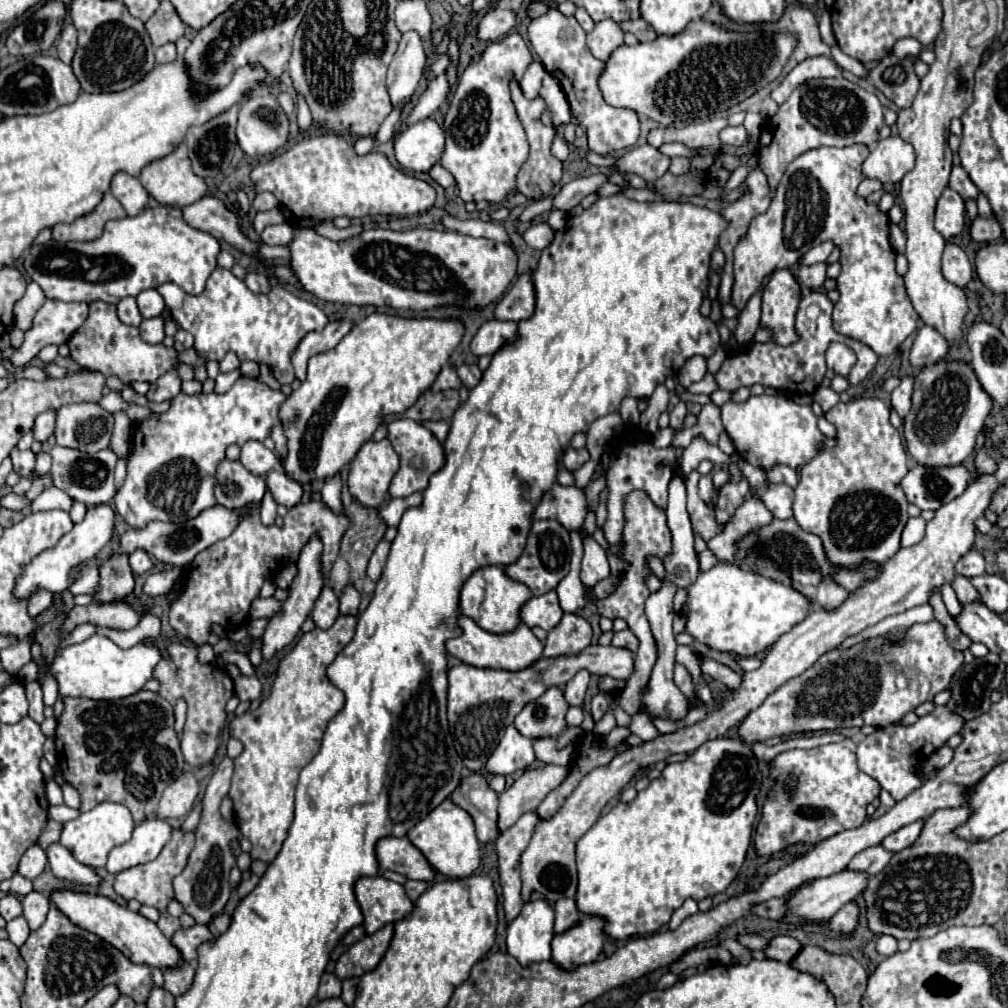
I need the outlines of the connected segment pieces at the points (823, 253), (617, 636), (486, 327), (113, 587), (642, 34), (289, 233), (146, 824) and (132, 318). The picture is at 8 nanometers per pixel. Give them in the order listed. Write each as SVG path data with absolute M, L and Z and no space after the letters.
M824 241L822 245L816 245L816 247L812 247L812 249L802 257L800 265L810 267L810 265L816 265L816 263L824 263L824 261L828 259L828 255L832 253L832 249L834 249L834 243L832 243L832 241Z
M628 629L626 631L620 631L620 633L614 633L614 639L612 639L612 645L614 647L624 647L632 653L638 651L638 639L634 637L634 633L630 633Z
M492 319L478 329L478 333L474 335L474 339L470 343L470 349L474 355L492 357L500 347L514 343L516 337L518 337L518 323Z
M128 555L110 557L100 565L100 581L98 589L92 595L94 603L116 603L126 601L126 597L134 591L134 577L128 565Z
M644 19L626 21L626 23L622 23L622 29L634 33L634 35L638 37L638 41L654 41L654 39L658 37L658 33L656 33Z
M280 223L280 225L270 225L260 233L262 243L266 245L288 245L294 237L294 229L288 223Z
M150 817L150 819L140 821L134 827L132 839L110 851L110 857L106 863L108 873L116 875L124 869L130 869L134 865L148 863L148 861L156 859L158 853L162 851L162 847L170 841L172 831L174 831L172 825L164 819L158 819L158 817Z
M124 297L120 303L118 303L118 317L122 323L126 325L140 325L142 321L142 315L138 311L138 305L136 305L136 299L134 297Z

